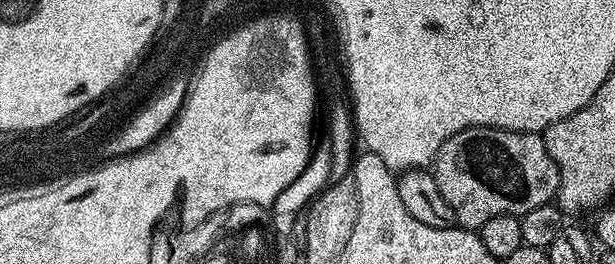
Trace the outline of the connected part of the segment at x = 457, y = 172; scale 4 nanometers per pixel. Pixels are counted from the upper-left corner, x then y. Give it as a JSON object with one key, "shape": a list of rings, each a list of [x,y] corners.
{"shape":[[[464,129],[451,135],[439,147],[431,172],[443,199],[451,206],[454,222],[474,231],[495,215],[520,215],[531,207],[550,204],[561,186],[557,164],[547,151],[544,136],[506,129]]]}

